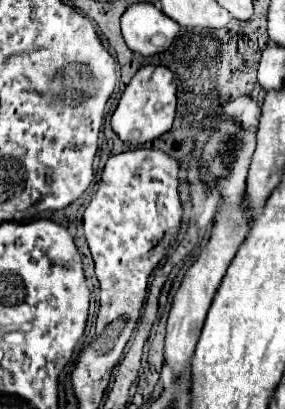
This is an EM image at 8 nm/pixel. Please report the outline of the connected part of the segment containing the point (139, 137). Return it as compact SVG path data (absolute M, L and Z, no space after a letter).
M143 66L127 84L117 104L117 110L111 116L111 128L125 144L141 146L171 130L175 118L175 104L177 96L175 96L173 72L165 66Z

